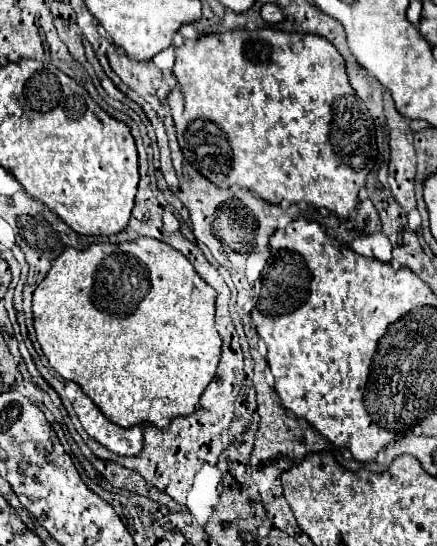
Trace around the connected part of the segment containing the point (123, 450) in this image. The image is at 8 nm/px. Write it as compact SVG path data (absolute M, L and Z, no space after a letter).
M81 390L77 392L77 398L73 400L73 408L77 412L77 418L83 426L83 430L109 448L111 452L119 456L137 456L141 446L143 446L143 428L141 426L131 426L123 428L113 424L103 416L103 412L93 404L93 400L83 394Z

